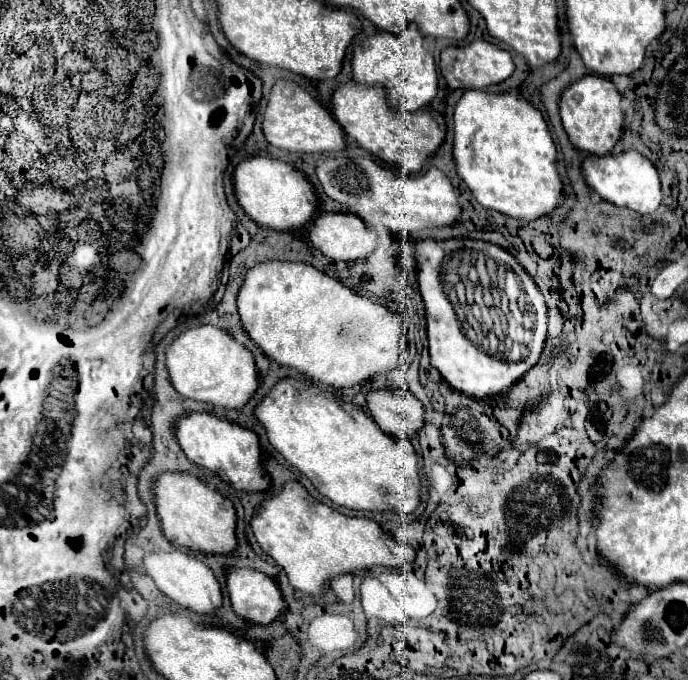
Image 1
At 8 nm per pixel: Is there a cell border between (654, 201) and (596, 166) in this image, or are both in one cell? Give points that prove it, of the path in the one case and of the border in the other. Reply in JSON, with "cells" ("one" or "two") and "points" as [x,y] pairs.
{"cells":"one","points":[[626,195],[600,186]]}

